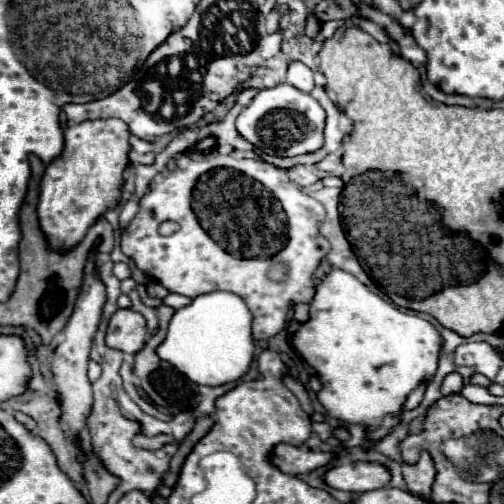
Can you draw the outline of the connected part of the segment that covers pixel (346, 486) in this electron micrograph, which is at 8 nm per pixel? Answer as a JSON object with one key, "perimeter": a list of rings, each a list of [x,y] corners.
{"perimeter":[[[351,460],[337,462],[323,476],[323,480],[331,488],[347,490],[347,492],[353,492],[353,494],[383,488],[383,486],[387,486],[389,478],[391,478],[389,472],[383,466],[379,466],[379,464],[351,462]]]}

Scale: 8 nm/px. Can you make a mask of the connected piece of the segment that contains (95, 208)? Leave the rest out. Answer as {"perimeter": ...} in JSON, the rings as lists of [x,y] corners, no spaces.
{"perimeter":[[[119,118],[85,120],[65,130],[65,152],[53,160],[41,180],[39,222],[51,248],[63,250],[79,244],[89,226],[121,202],[125,168],[129,166],[129,126]]]}

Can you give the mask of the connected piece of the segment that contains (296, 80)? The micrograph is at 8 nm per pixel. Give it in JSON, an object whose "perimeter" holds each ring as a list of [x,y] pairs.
{"perimeter":[[[291,62],[289,70],[287,70],[287,84],[295,86],[301,92],[311,92],[315,88],[313,72],[301,62]]]}

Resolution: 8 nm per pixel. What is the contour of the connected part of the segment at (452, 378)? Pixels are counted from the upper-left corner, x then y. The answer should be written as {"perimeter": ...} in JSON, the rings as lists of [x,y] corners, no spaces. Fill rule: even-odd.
{"perimeter":[[[453,372],[453,374],[449,374],[449,376],[443,380],[441,392],[443,392],[445,396],[449,396],[449,394],[459,394],[463,386],[465,386],[465,384],[463,384],[463,376],[457,376],[457,372]]]}

